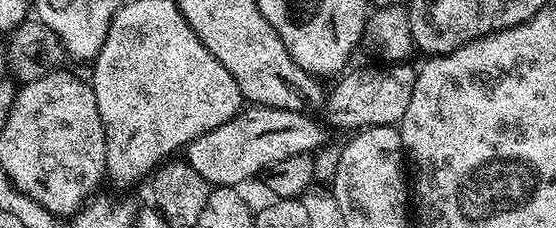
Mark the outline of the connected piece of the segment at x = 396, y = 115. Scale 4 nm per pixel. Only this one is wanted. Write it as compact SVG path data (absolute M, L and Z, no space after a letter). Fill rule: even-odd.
M403 62L391 67L392 74L378 68L356 68L341 75L342 80L333 88L329 98L330 120L336 126L365 129L367 126L393 126L401 123L408 110L415 87L417 71Z

